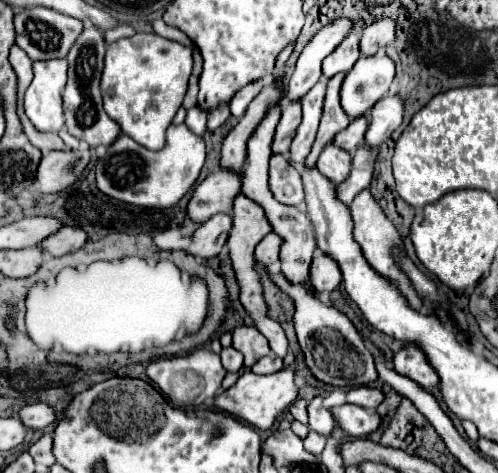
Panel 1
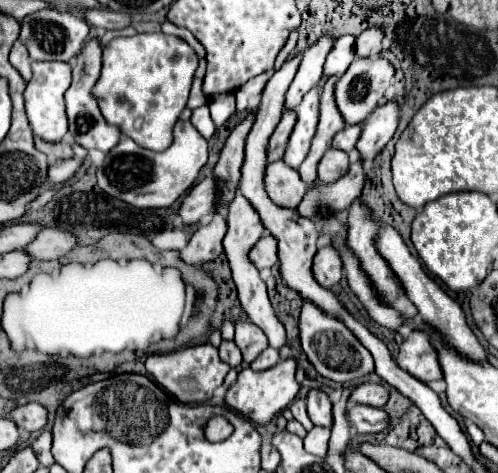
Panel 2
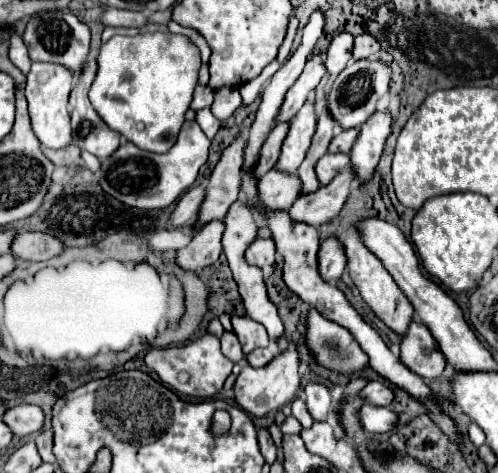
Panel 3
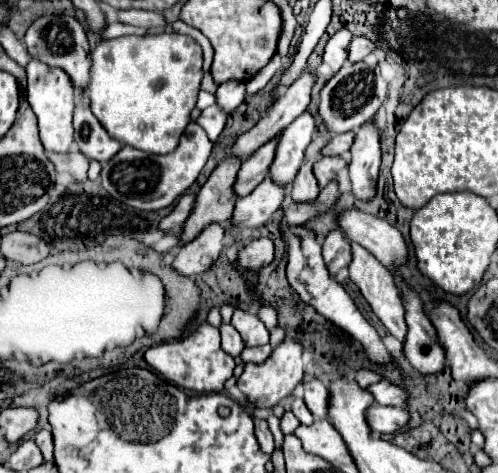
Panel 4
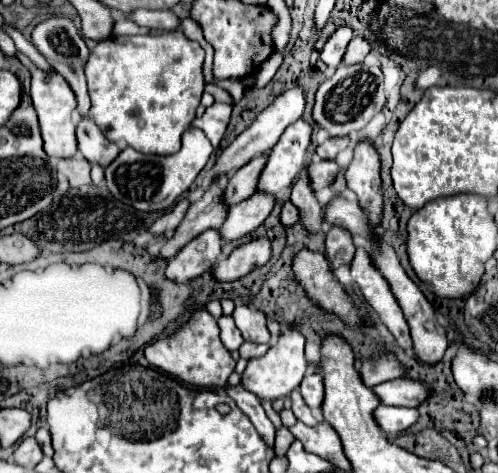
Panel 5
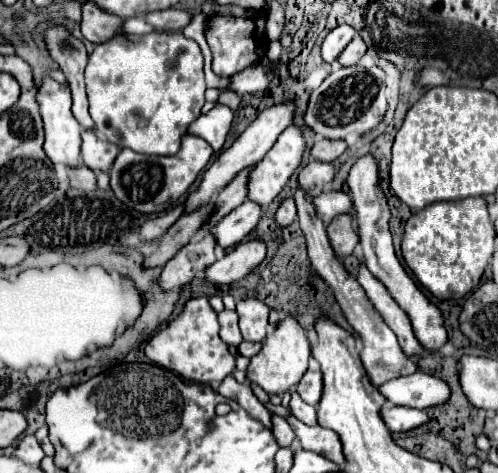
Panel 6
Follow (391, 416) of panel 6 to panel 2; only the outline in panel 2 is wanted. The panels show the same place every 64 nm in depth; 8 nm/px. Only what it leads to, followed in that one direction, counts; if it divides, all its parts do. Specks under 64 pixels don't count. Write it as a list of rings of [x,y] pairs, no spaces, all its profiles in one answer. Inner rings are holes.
[[[350,404],[346,410],[348,422],[358,434],[370,434],[370,432],[382,432],[388,426],[388,414],[382,408],[372,406],[360,406]]]

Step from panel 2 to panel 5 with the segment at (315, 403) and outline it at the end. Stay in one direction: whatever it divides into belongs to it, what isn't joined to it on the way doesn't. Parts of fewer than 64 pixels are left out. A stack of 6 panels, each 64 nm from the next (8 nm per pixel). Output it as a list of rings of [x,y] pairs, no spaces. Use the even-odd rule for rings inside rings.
[[[308,372],[300,384],[300,392],[304,402],[310,406],[310,410],[320,416],[322,414],[322,400],[324,400],[324,382],[322,374]]]

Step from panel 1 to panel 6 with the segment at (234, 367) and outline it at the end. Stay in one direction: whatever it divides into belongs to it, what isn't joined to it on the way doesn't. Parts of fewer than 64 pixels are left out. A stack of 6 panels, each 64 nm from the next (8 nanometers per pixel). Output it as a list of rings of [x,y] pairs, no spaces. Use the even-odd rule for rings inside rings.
[[[222,310],[218,314],[218,322],[220,322],[220,338],[228,346],[238,346],[240,340],[242,340],[242,334],[240,334],[240,328],[238,328],[238,316],[236,316],[236,312]]]

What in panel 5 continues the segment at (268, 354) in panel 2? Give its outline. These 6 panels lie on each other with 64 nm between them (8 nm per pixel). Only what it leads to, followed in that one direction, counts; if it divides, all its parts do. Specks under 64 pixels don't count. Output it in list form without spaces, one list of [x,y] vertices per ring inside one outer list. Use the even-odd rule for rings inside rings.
[[[244,342],[244,344],[240,346],[238,354],[240,354],[240,358],[244,358],[244,360],[252,360],[252,358],[264,356],[264,352],[268,352],[268,348],[270,348],[270,344],[248,344],[248,342]]]

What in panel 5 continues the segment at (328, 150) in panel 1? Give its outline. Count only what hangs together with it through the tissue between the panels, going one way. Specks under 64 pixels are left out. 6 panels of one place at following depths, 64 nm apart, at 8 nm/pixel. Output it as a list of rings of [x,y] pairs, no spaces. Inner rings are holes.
[[[314,158],[308,166],[308,174],[312,178],[312,188],[318,192],[326,186],[332,184],[332,180],[338,176],[338,162],[336,160],[322,160],[322,158]]]

